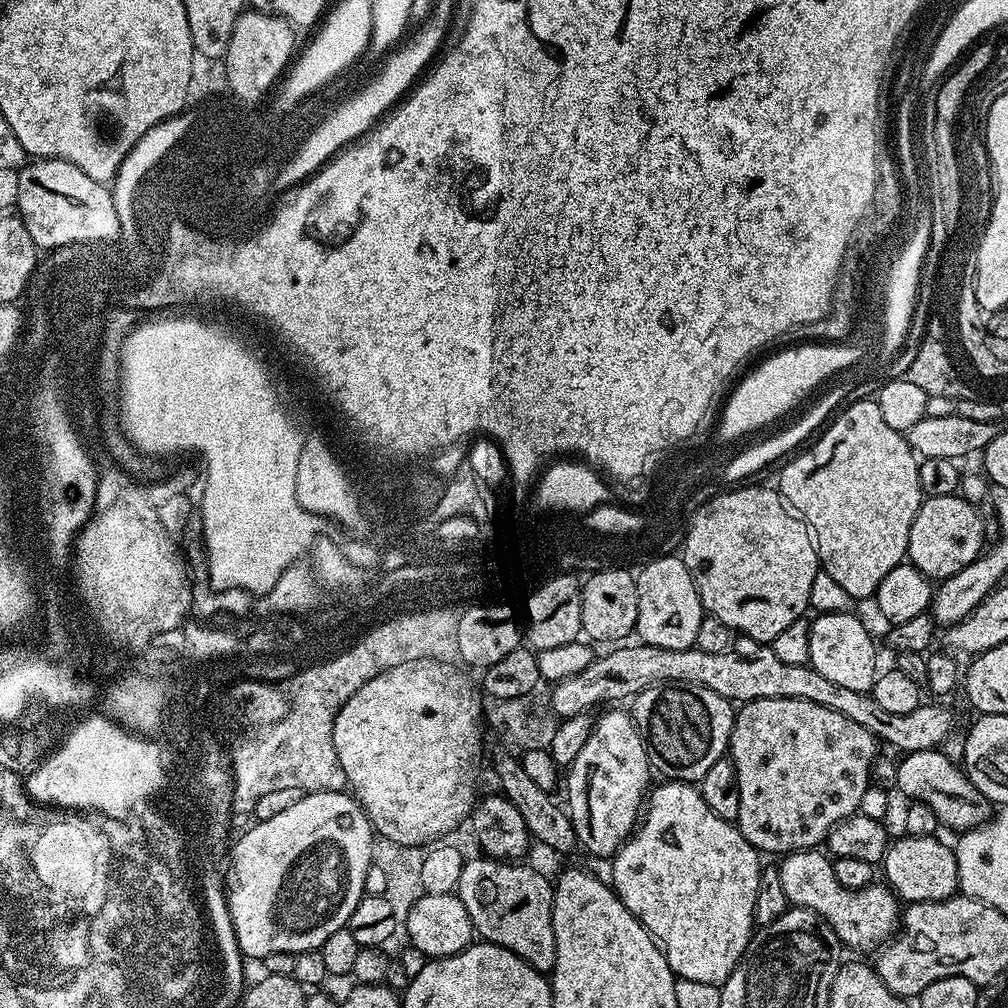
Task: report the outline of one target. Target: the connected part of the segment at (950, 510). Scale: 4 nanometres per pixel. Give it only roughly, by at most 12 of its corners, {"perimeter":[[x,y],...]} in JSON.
{"perimeter":[[962,495],[929,496],[907,559],[939,582],[970,566],[984,521]]}

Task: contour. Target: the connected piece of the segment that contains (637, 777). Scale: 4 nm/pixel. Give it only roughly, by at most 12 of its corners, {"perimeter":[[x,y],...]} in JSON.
{"perimeter":[[624,712],[597,719],[567,765],[579,847],[615,856],[654,777]]}

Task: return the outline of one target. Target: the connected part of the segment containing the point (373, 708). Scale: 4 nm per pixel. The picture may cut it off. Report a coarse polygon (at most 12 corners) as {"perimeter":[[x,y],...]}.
{"perimeter":[[424,660],[334,718],[373,829],[402,847],[471,817],[479,690]]}

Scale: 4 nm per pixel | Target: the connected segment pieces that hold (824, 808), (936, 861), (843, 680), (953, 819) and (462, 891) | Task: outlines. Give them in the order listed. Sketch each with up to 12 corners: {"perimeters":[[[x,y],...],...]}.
{"perimeters":[[[798,698],[741,703],[730,758],[761,854],[859,813],[866,726]],[[936,836],[889,843],[882,876],[908,904],[949,900],[955,851]],[[851,611],[811,621],[808,664],[871,693],[876,644]],[[941,750],[909,752],[897,789],[963,834],[994,805]],[[469,859],[475,935],[548,974],[554,891],[524,862]]]}

